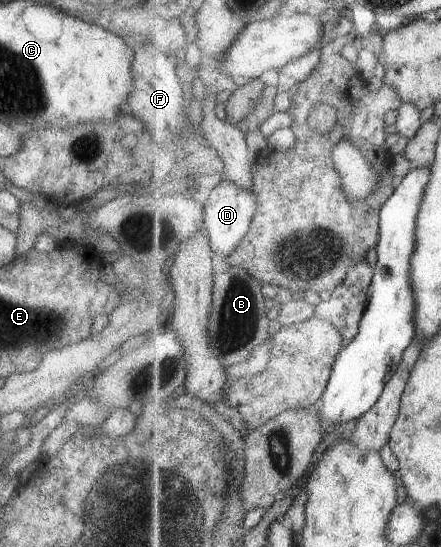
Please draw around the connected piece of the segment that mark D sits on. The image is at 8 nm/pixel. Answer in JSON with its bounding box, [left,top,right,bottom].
[205,179,258,259]

